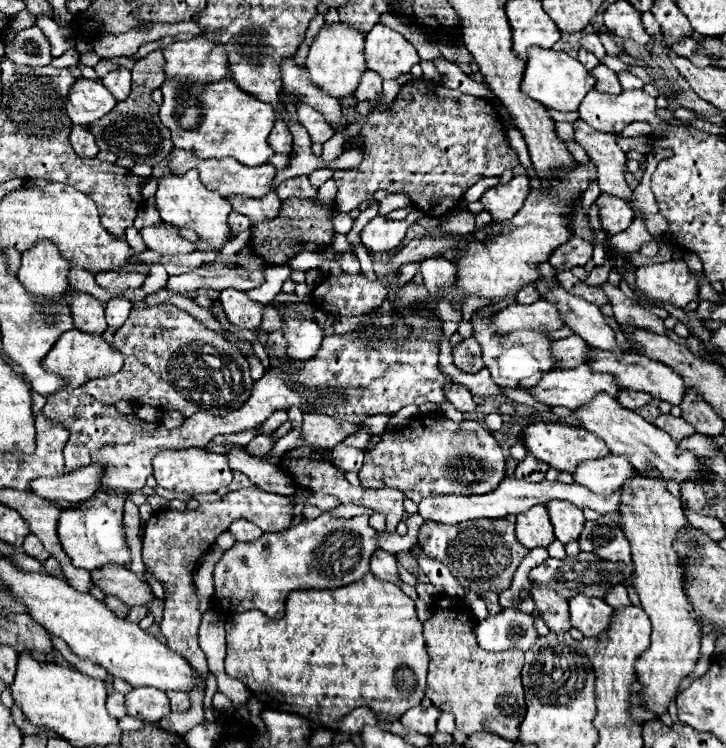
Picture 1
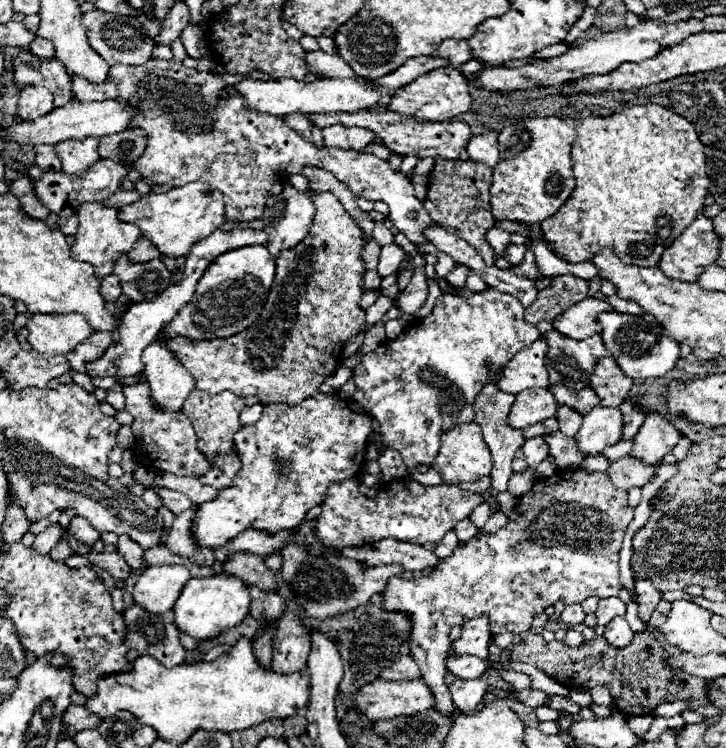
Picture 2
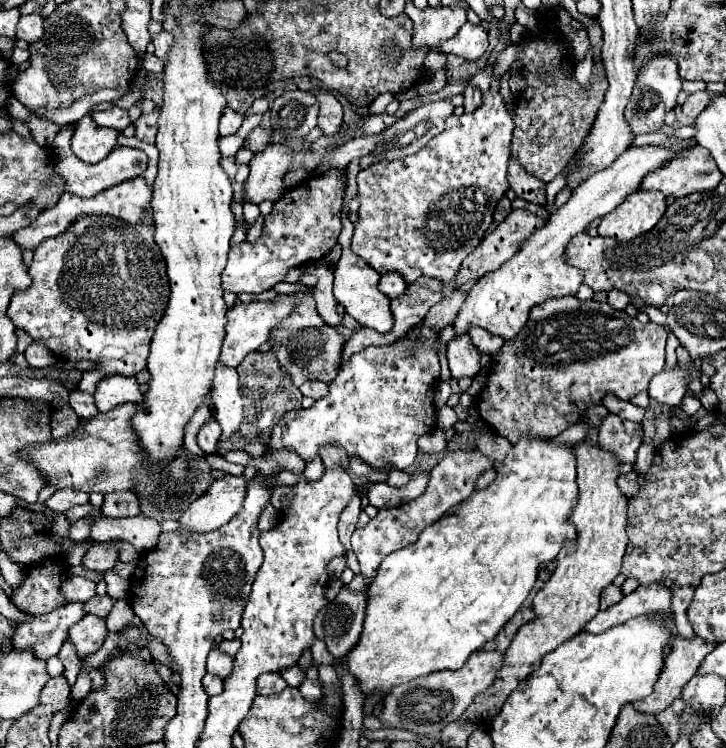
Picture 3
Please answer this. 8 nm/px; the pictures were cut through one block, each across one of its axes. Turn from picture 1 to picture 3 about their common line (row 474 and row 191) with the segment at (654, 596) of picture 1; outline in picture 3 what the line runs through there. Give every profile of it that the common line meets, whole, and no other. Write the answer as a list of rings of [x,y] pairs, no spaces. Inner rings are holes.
[[[636,190],[610,214],[600,220],[598,234],[628,242],[652,230],[666,212],[666,198],[660,192]]]

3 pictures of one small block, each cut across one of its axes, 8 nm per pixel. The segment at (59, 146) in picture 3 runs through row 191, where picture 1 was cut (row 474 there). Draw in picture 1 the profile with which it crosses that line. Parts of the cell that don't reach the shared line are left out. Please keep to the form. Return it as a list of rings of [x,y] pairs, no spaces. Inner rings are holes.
[[[94,462],[84,468],[78,468],[66,476],[58,478],[36,478],[30,482],[32,492],[36,496],[48,500],[70,500],[80,502],[92,498],[92,494],[102,486],[100,476],[104,474],[104,466]]]

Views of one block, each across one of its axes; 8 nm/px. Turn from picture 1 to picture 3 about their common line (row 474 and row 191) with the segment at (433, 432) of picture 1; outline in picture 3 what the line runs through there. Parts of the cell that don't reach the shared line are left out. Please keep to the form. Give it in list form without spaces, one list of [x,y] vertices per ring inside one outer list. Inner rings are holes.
[[[492,64],[470,76],[466,84],[446,84],[439,92],[402,101],[396,116],[368,114],[356,122],[354,132],[348,132],[354,138],[378,134],[423,104],[462,94],[468,84],[478,86],[484,98],[474,114],[450,116],[446,130],[416,154],[404,160],[380,160],[358,174],[360,218],[354,224],[352,252],[380,274],[398,270],[408,284],[420,276],[440,278],[444,284],[454,280],[464,258],[490,228],[498,200],[510,188],[506,172],[514,122],[502,100]]]

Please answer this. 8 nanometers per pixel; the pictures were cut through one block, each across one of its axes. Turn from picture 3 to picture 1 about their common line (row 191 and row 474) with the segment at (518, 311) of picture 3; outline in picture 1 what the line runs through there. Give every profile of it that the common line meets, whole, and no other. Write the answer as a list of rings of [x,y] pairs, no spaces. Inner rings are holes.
[[[610,454],[606,458],[588,460],[580,464],[580,468],[576,468],[574,480],[600,496],[608,496],[620,490],[624,482],[632,476],[636,476],[636,470],[628,460],[628,456]]]

